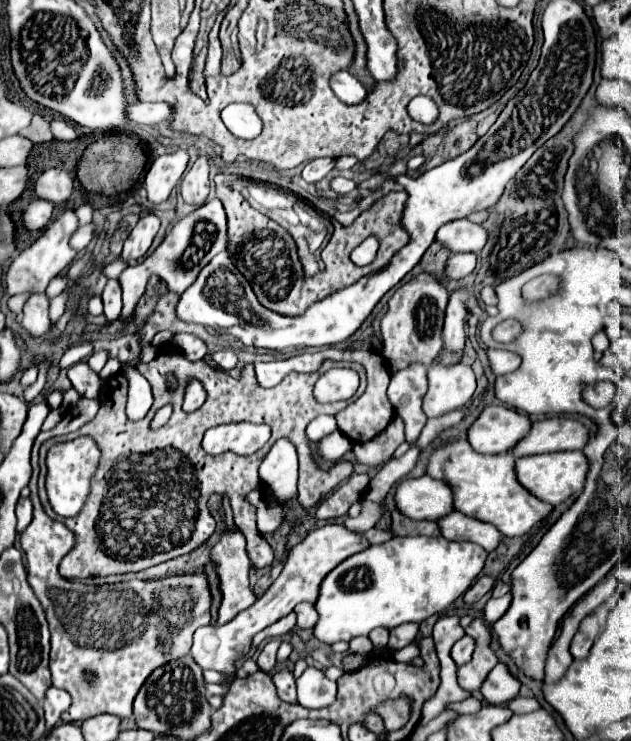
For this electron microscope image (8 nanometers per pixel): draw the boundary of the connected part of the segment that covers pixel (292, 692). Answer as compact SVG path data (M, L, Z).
M279 668L277 672L273 672L273 682L277 686L279 698L283 698L285 702L297 702L297 690L295 690L295 676L291 670L287 668Z

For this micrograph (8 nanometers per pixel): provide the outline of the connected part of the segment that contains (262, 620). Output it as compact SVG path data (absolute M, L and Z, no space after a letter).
M325 524L323 528L317 528L311 532L301 544L297 544L285 562L285 568L281 576L267 588L267 592L247 610L239 612L231 622L225 626L207 625L198 628L193 635L191 656L201 668L213 668L225 674L235 674L235 662L245 656L251 648L251 638L261 632L263 628L271 626L279 618L293 612L295 604L299 602L315 602L319 594L319 584L331 572L339 562L353 556L355 552L361 552L369 546L363 532L349 530L343 524Z

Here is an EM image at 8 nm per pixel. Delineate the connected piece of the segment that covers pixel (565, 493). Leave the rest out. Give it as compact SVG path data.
M553 452L553 454L539 454L539 456L523 456L515 464L517 480L537 498L557 506L565 502L569 496L579 494L583 490L589 462L583 452Z

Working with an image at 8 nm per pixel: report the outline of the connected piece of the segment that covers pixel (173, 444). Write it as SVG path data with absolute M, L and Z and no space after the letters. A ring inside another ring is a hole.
M161 350L159 356L149 362L149 364L137 364L137 370L149 380L151 388L153 388L153 406L149 410L149 414L143 418L143 420L129 420L127 414L125 414L125 404L127 404L127 378L123 372L115 374L113 378L105 380L103 386L101 386L101 392L99 392L99 402L101 402L101 408L97 412L97 416L93 418L93 422L85 424L77 436L91 436L99 448L103 450L103 458L101 458L101 464L99 464L99 470L95 474L95 480L93 480L93 488L91 488L91 494L89 494L89 500L83 508L83 512L75 518L61 518L57 516L53 510L51 510L51 504L49 504L49 498L47 496L41 496L41 504L45 508L45 512L49 514L49 518L53 520L59 520L63 522L77 538L77 544L75 548L61 560L61 566L59 566L59 574L63 578L69 578L69 580L79 580L79 578L89 578L89 576L109 576L109 574L129 574L129 572L139 572L139 570L145 570L145 568L151 568L151 566L157 566L161 562L167 562L171 558L177 558L177 556L183 556L183 554L189 554L193 552L195 548L199 548L201 542L201 536L205 536L205 522L211 522L211 514L209 510L205 508L207 506L207 500L211 494L219 494L219 496L227 496L229 502L231 502L231 508L233 508L233 522L235 526L243 532L245 540L247 540L247 554L249 554L249 560L251 560L251 566L253 568L265 568L265 566L272 564L274 561L274 553L268 542L260 535L257 528L257 522L255 522L255 512L257 508L251 506L249 502L243 500L243 496L249 492L249 490L257 490L257 488L263 488L263 482L257 474L257 468L261 464L261 460L267 456L267 452L271 450L271 444L279 438L287 438L295 448L297 448L297 454L299 454L299 500L301 500L301 506L305 510L317 506L333 488L337 488L341 482L345 482L351 474L353 474L353 464L351 462L337 462L333 464L331 468L327 470L321 470L319 468L319 460L315 458L313 450L311 450L311 442L305 434L305 428L307 424L321 416L321 414L336 415L341 410L345 409L349 404L353 403L359 398L366 389L367 378L366 371L362 365L358 363L349 363L349 366L354 369L360 377L360 385L357 393L347 401L343 401L337 404L337 407L331 407L333 404L321 404L317 402L313 395L313 389L318 377L323 373L329 371L335 366L335 361L327 360L323 363L321 368L311 374L301 374L291 372L275 386L275 388L265 389L257 384L257 378L255 378L254 365L247 364L243 370L241 370L241 378L239 380L233 380L229 376L225 376L223 370L215 368L213 360L209 358L203 358L199 362L189 362L185 360L185 356L177 350ZM173 374L177 378L177 388L175 390L169 390L167 388L167 376ZM187 378L199 378L207 390L207 402L193 414L185 414L181 410L181 402L183 402L183 392L185 392L185 386L187 386ZM165 404L171 404L173 406L173 416L171 420L157 432L149 430L149 422L151 418L155 416L157 408L165 406ZM231 422L251 422L253 424L269 424L271 426L271 438L269 442L259 450L255 452L253 456L239 456L239 454L219 454L219 456L205 456L205 450L201 448L201 438L205 434L205 430L209 430L211 426L219 426L219 424L231 424Z

